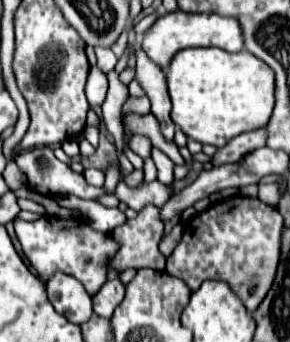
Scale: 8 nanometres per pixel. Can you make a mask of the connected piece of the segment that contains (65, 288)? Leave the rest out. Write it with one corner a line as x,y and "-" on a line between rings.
55,273
47,281
47,293
55,311
67,317
71,323
81,325
93,315
91,297
83,289
83,285
79,285
79,281
75,281
75,277
71,275

